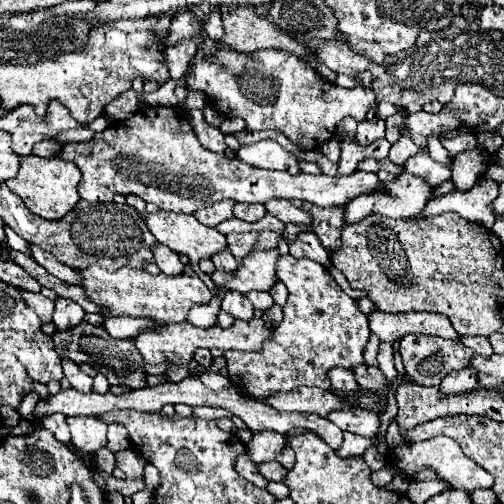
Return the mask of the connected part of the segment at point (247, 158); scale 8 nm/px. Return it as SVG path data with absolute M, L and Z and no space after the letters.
M260 140L254 144L246 144L240 146L236 156L244 162L248 162L250 166L256 168L268 168L268 170L286 170L290 174L298 174L298 160L294 158L294 154L290 154L288 150L284 150L278 142L274 140Z

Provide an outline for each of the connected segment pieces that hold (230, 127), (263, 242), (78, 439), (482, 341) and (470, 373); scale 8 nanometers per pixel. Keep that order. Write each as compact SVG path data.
M224 118L224 122L218 126L222 134L234 134L246 128L246 124L240 118Z
M264 230L264 232L260 232L260 238L258 238L254 250L272 250L272 248L278 248L280 240L282 240L282 236L278 232Z
M66 418L72 434L72 444L78 450L98 450L106 446L106 426L94 418Z
M464 336L464 338L460 338L460 342L468 348L472 348L476 354L482 354L482 356L492 356L494 354L488 338L484 338L484 336Z
M472 366L450 372L440 384L440 390L446 394L462 394L462 392L472 392L476 388L478 388L476 386L476 370L472 370Z

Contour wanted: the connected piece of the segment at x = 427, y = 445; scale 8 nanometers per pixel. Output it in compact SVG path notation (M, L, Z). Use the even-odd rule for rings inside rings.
M436 436L424 442L416 442L416 444L408 444L404 442L402 446L396 446L390 450L390 458L396 464L396 468L412 478L418 470L422 468L432 468L436 472L436 476L440 480L446 480L448 484L452 484L452 488L462 488L462 490L478 490L478 488L490 488L492 486L492 474L486 472L484 468L476 466L476 462L472 462L462 450L460 446L448 438L448 436Z

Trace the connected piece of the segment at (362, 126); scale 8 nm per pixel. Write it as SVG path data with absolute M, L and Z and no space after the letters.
M362 120L362 122L358 122L356 140L360 144L372 144L378 138L384 138L384 120L376 120L376 122Z

